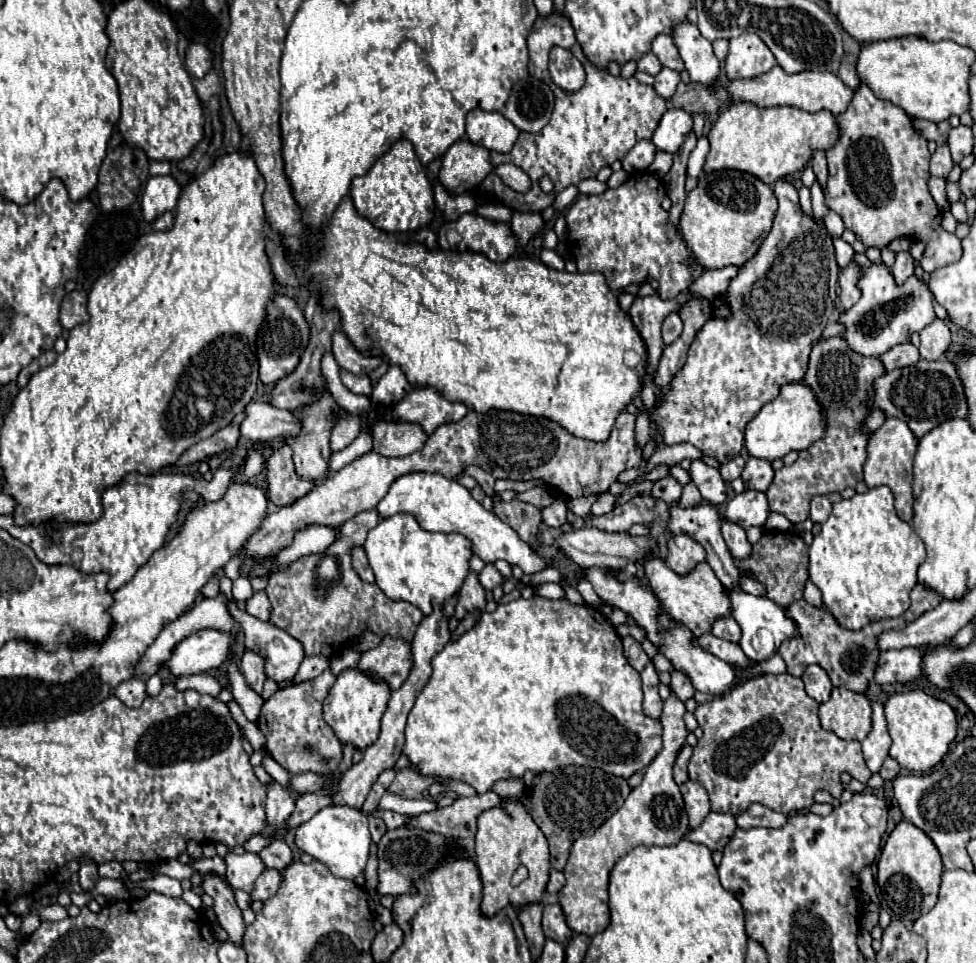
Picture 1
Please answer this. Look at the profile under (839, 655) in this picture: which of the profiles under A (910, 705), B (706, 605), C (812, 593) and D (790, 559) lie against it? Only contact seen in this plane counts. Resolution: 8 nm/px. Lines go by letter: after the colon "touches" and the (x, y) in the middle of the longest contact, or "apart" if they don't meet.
A: apart
B: apart
C: touches (811, 604)
D: touches (793, 601)

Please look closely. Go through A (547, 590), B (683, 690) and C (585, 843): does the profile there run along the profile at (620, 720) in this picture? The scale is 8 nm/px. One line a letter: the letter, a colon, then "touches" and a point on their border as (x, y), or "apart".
A: touches (548, 598)
B: apart
C: touches (661, 747)

